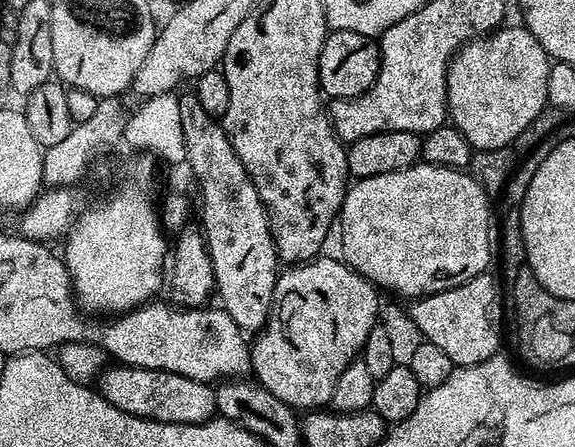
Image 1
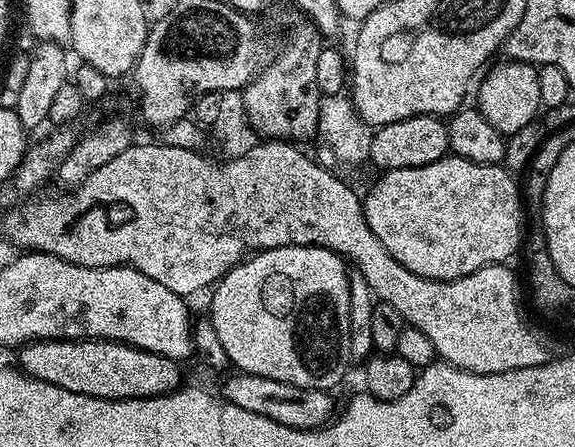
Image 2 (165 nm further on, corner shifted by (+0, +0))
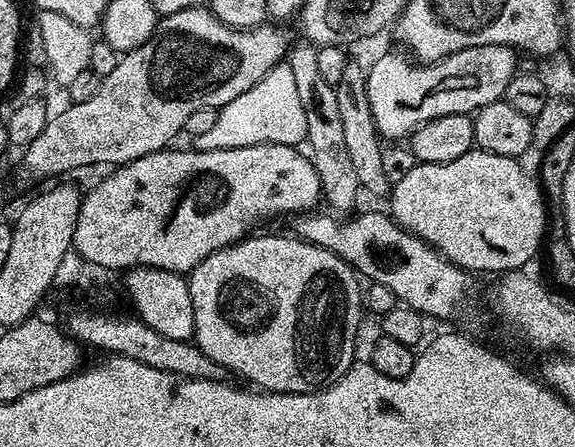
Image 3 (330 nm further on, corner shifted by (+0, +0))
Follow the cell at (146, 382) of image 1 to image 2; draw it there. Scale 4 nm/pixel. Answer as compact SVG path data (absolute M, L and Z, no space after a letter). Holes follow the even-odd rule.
M36 340L19 349L19 371L27 376L62 386L74 394L86 394L103 400L154 398L181 387L181 365L162 354L144 352L113 340Z

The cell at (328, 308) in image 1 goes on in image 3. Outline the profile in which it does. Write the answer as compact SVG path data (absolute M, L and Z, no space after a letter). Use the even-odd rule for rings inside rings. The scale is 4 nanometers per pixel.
M249 235L237 244L210 254L198 266L187 273L186 279L190 286L190 299L194 301L194 326L196 335L194 342L206 354L206 358L214 358L229 373L242 376L249 385L266 392L319 392L321 388L330 388L337 384L350 370L357 359L356 335L360 332L360 308L362 312L362 280L352 265L346 263L340 256L335 256L330 250L320 248L317 244L289 236L256 236Z

